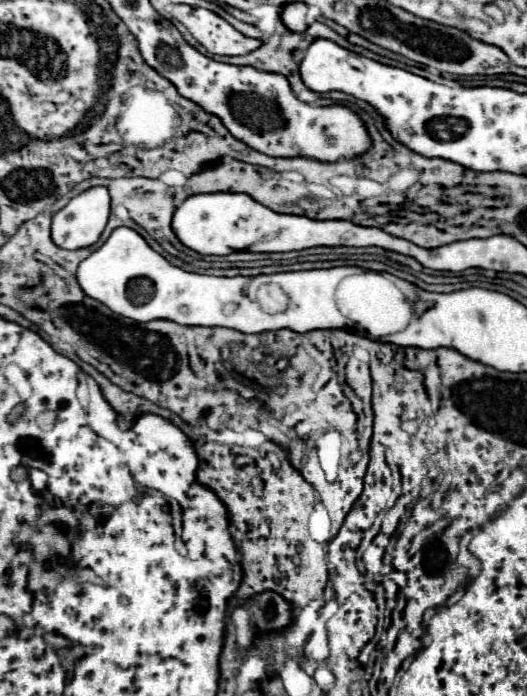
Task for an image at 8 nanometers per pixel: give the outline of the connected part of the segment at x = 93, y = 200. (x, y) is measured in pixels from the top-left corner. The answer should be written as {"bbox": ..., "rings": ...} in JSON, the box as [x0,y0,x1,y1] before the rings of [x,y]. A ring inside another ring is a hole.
{"bbox":[51,187,109,249],"rings":[[[91,187],[83,193],[79,193],[77,197],[73,197],[61,211],[57,211],[53,215],[53,227],[51,227],[51,235],[53,241],[63,247],[63,249],[83,249],[93,245],[109,219],[109,191],[105,187]]]}

